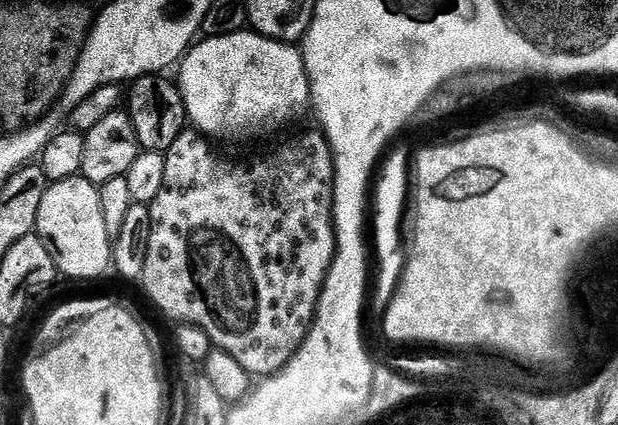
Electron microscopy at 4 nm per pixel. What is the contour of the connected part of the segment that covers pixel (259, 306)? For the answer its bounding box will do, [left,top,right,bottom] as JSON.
[139,129,337,376]

